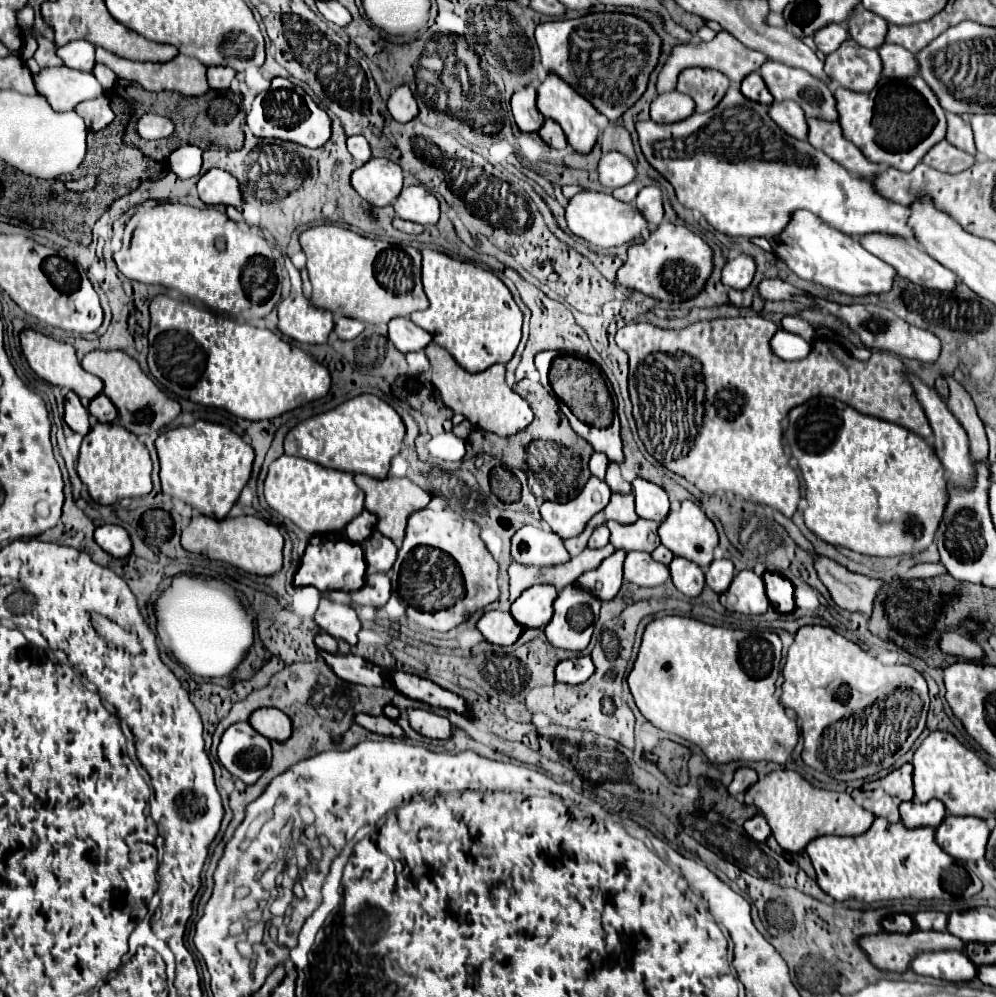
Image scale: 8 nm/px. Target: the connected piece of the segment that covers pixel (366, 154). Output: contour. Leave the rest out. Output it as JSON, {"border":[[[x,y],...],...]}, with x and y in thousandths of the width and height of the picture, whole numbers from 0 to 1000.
{"border":[[[357,135],[357,137],[349,137],[349,151],[351,155],[357,159],[359,165],[365,165],[371,159],[371,145],[365,137]]]}

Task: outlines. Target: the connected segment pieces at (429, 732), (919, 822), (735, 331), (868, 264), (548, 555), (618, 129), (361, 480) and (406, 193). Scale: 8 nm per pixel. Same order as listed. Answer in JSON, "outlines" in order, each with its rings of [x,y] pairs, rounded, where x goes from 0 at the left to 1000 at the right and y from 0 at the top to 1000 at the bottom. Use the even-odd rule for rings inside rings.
{"outlines":[[[[412,711],[408,713],[410,725],[416,733],[420,733],[426,739],[432,741],[450,741],[454,737],[452,733],[452,723],[448,719],[442,719],[434,713],[424,713],[424,711]]],[[[940,801],[934,805],[922,805],[922,803],[912,803],[904,805],[904,821],[910,829],[942,829],[946,825],[950,813],[948,807],[942,805]]],[[[766,317],[703,322],[687,330],[663,330],[655,324],[631,324],[629,328],[624,328],[618,334],[618,344],[633,358],[633,374],[637,374],[633,376],[633,384],[637,384],[637,390],[633,390],[633,400],[637,406],[641,436],[649,452],[659,462],[667,464],[669,470],[685,476],[707,494],[735,492],[749,503],[773,507],[775,511],[785,513],[785,517],[795,519],[803,503],[803,484],[799,472],[791,464],[791,458],[787,458],[783,428],[793,410],[809,404],[815,398],[839,398],[867,416],[900,424],[928,440],[936,438],[932,420],[918,400],[916,388],[906,378],[910,368],[900,356],[880,352],[870,362],[859,362],[835,340],[819,340],[815,354],[809,360],[787,362],[781,360],[781,356],[777,356],[773,348],[773,340],[780,331],[781,328]],[[657,354],[685,354],[701,360],[705,368],[705,394],[699,394],[699,388],[695,390],[695,380],[693,384],[689,382],[689,386],[681,384],[679,380],[643,380],[643,376],[639,376],[639,370],[647,368],[651,358]]],[[[799,212],[791,228],[773,240],[777,254],[805,280],[827,286],[849,296],[886,296],[894,292],[900,272],[871,254],[861,240],[833,228],[813,212]]],[[[534,527],[524,529],[514,539],[514,559],[522,565],[540,569],[554,569],[572,561],[566,543],[558,535]]],[[[612,123],[612,125],[604,131],[602,147],[604,147],[606,153],[608,153],[608,151],[622,151],[622,153],[627,153],[627,155],[631,155],[633,159],[639,161],[633,133],[631,133],[624,125],[620,125],[620,123]]],[[[355,476],[357,486],[367,494],[367,511],[371,515],[376,515],[380,519],[380,527],[378,531],[393,541],[400,550],[403,549],[406,541],[406,533],[408,533],[408,525],[410,519],[420,513],[426,511],[432,505],[432,496],[422,490],[418,484],[414,484],[412,480],[400,480],[400,478],[388,478],[388,480],[373,480],[369,476]]],[[[426,188],[405,189],[396,204],[396,210],[402,220],[422,226],[438,226],[442,220],[442,204]]]]}

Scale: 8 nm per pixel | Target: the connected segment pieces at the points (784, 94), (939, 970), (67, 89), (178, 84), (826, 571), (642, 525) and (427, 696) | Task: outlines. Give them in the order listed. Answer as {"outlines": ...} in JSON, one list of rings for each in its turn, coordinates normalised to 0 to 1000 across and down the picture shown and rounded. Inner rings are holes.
{"outlines":[[[[769,61],[763,67],[763,75],[779,101],[799,101],[807,109],[809,117],[841,119],[837,93],[831,89],[829,83],[811,75],[809,71],[779,61]]],[[[928,954],[916,962],[914,972],[922,978],[932,978],[950,984],[974,984],[980,980],[980,968],[968,954]]],[[[68,67],[42,69],[34,83],[38,93],[46,97],[54,111],[70,111],[78,103],[94,99],[102,93],[102,85],[96,81],[92,73]]],[[[108,51],[108,67],[120,79],[137,81],[149,91],[181,91],[189,97],[199,97],[199,95],[205,95],[211,89],[209,83],[207,83],[205,65],[199,59],[189,57],[189,55],[177,55],[173,61],[167,61],[167,63],[137,63],[137,61],[122,59],[122,57]]],[[[829,559],[819,561],[819,573],[841,609],[851,613],[865,613],[869,619],[873,619],[876,603],[886,583],[853,575],[849,569]]],[[[641,521],[639,525],[633,527],[610,523],[608,529],[612,531],[612,545],[618,551],[655,555],[663,547],[663,539],[661,539],[663,525],[649,523],[649,521]]],[[[392,673],[392,677],[396,677],[396,691],[402,693],[404,697],[432,705],[436,709],[448,709],[448,711],[456,711],[458,715],[470,717],[470,709],[466,701],[440,689],[438,685],[406,673]]]]}

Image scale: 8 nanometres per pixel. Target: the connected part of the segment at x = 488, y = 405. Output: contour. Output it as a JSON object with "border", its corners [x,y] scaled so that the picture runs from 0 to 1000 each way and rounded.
{"border":[[[432,344],[428,348],[428,358],[432,360],[434,366],[434,384],[442,392],[446,406],[452,408],[456,414],[464,414],[476,428],[498,434],[502,438],[512,438],[534,424],[534,410],[506,382],[506,374],[508,374],[506,366],[500,364],[484,374],[472,374],[464,370],[456,362],[456,358],[448,350],[440,348],[438,344]]]}

